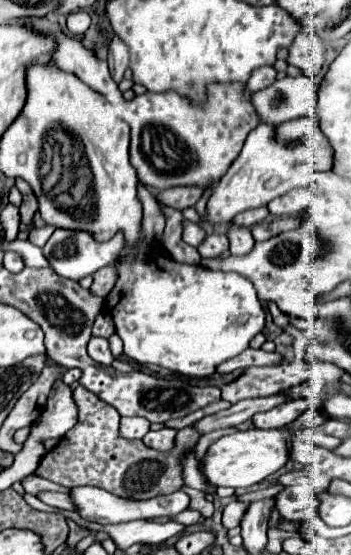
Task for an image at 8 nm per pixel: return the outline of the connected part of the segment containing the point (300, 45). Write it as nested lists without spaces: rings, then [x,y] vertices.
[[[315,29],[297,33],[289,47],[287,63],[301,69],[311,79],[319,81],[323,75],[323,63],[325,63],[325,43],[315,33]]]

